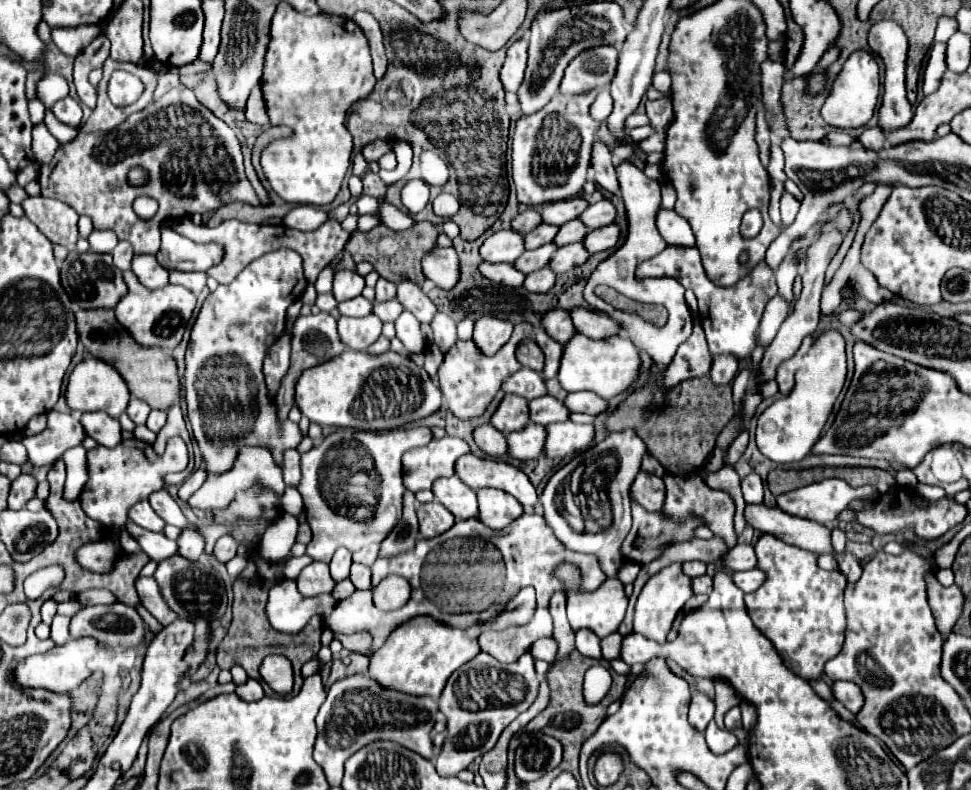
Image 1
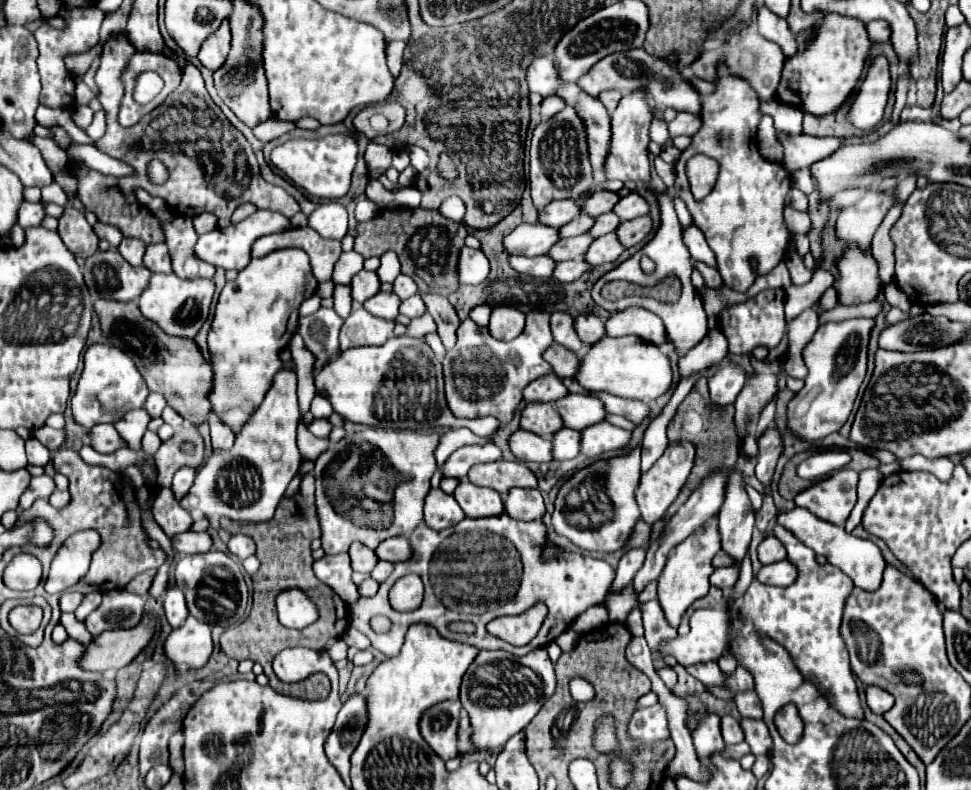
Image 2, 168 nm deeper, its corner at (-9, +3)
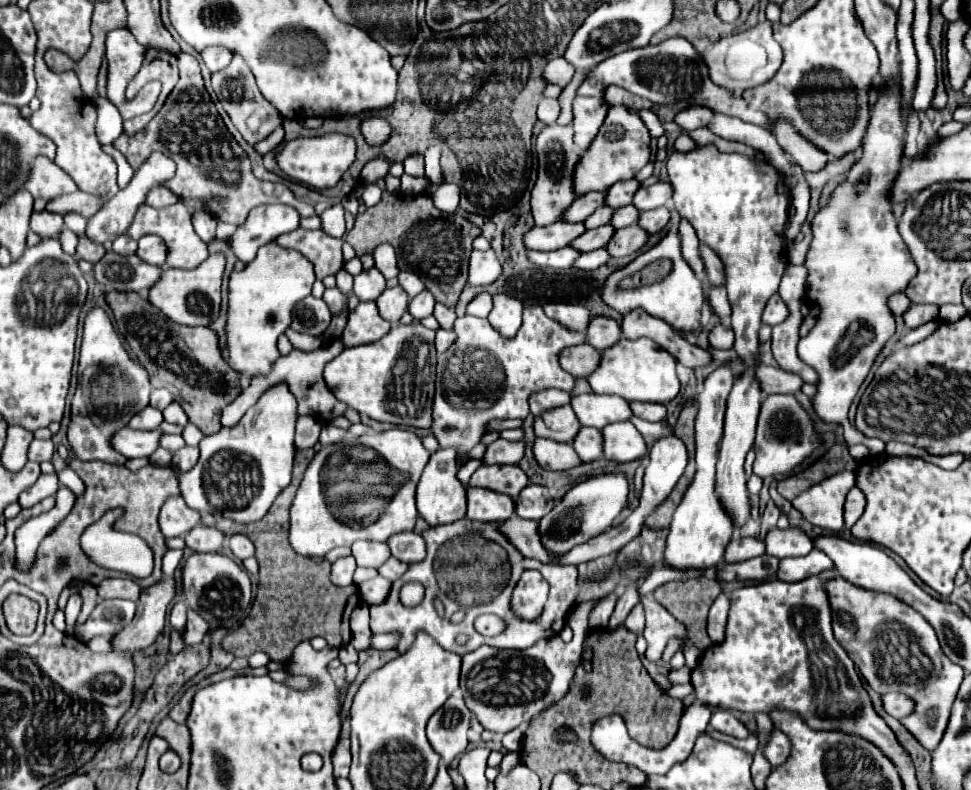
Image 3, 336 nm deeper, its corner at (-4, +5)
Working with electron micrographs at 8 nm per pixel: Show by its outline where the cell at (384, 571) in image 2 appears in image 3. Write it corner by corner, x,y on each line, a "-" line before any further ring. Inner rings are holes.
389,558
381,568
379,568
379,574
389,578
389,580
397,580
401,578
405,572
409,570
409,564
407,562
401,562
397,558

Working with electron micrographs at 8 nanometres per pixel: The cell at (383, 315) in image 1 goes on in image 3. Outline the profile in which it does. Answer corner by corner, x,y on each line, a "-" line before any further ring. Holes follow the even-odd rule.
425,290
425,292
421,292
419,296
415,296
415,298
411,300
409,312
411,312
411,316
413,316
415,320
423,320
423,318
427,318
427,316
433,314
435,302
437,302
435,296
433,296
429,290

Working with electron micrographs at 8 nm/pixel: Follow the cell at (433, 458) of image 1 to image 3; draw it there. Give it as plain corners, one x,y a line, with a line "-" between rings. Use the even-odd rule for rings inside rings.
495,440
489,444
483,460
485,464
519,464
525,454
525,442
509,442
509,440

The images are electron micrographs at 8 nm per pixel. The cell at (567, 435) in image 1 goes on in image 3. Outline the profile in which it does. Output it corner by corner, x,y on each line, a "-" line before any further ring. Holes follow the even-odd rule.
617,422
603,428
605,458
613,462
633,462
647,456
647,444
631,422

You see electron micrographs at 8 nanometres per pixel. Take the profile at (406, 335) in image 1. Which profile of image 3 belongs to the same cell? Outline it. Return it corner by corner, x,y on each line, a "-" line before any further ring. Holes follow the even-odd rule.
437,330
437,338
435,338
435,346
437,346
437,352
445,352
453,342
455,342
457,334
453,330

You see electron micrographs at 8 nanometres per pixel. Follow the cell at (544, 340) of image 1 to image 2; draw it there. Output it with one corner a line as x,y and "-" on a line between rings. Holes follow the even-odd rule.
554,312
550,316
550,328
552,328
552,336
558,344
566,346
572,352
580,352
582,342
578,340
578,336
574,336
574,328
572,328
572,316
562,314
562,312

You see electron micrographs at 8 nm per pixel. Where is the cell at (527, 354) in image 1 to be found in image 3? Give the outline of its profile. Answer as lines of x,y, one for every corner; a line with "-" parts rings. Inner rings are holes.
579,344
579,346
565,348
561,352
559,362
563,370
573,374
575,378
587,378
601,364
601,352
589,344

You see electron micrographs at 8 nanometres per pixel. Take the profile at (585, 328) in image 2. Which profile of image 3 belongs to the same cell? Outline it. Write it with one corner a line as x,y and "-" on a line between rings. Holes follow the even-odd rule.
599,316
599,318
593,318
589,322
589,330
587,330
587,342
605,352
607,348
615,346
621,338
621,324
613,318
605,318
605,316

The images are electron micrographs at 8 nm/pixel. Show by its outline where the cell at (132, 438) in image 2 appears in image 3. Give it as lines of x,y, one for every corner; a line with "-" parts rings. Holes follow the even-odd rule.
147,406
147,408
139,410
139,412
131,418
129,426
137,428
137,430
153,430
153,428
157,428
161,422
163,422
163,414
161,414
157,408

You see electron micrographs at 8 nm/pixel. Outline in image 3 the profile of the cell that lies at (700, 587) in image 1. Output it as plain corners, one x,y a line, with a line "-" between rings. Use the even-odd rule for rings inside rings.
763,554
763,556
751,558
745,562
737,562
737,564
719,562
717,576
721,580
767,580
775,576
777,568
779,568
779,558

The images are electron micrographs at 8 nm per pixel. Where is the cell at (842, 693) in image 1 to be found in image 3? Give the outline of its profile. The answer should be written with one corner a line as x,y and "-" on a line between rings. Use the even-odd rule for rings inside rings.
891,692
891,694
883,696
883,706
885,706
887,714
901,720
901,718
905,718
905,716
909,716
913,712
915,702
903,692

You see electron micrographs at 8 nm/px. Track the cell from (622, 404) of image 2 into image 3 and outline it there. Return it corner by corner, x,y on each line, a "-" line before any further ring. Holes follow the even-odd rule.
631,402
633,406
633,414
649,420
649,422
663,422
667,416
667,408
665,404
655,404
655,402

